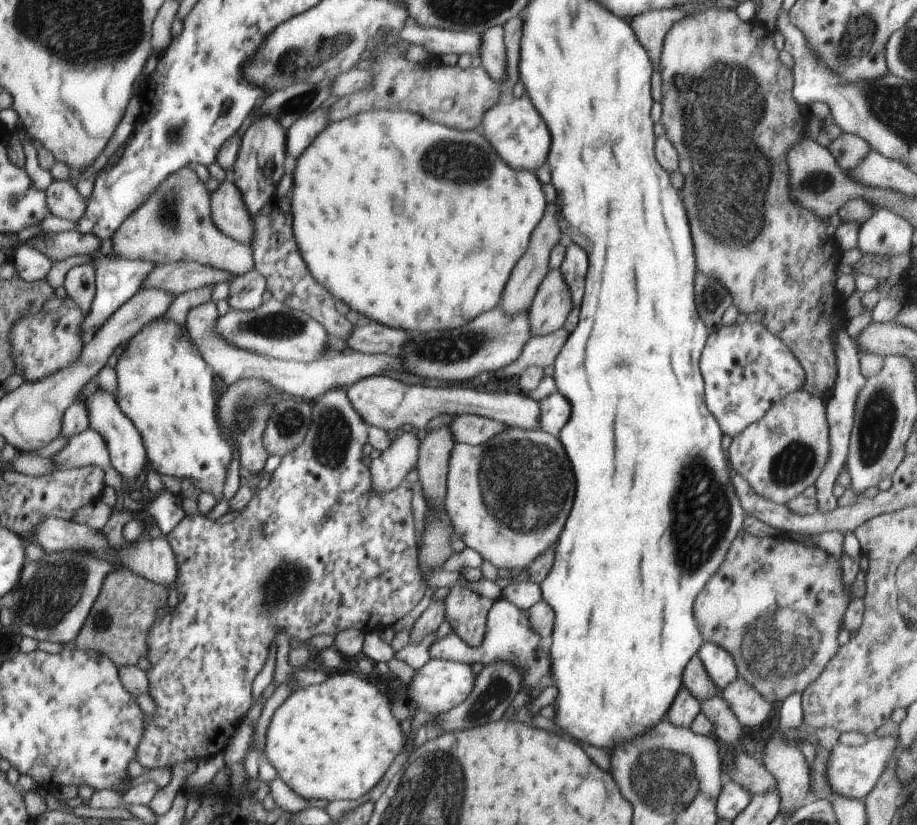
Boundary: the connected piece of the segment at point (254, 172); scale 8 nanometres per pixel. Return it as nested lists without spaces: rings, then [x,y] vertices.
[[[262,115],[253,120],[241,138],[241,146],[230,173],[233,183],[239,188],[244,204],[252,218],[274,198],[277,184],[284,174],[284,158],[287,155],[287,131],[273,116]]]

